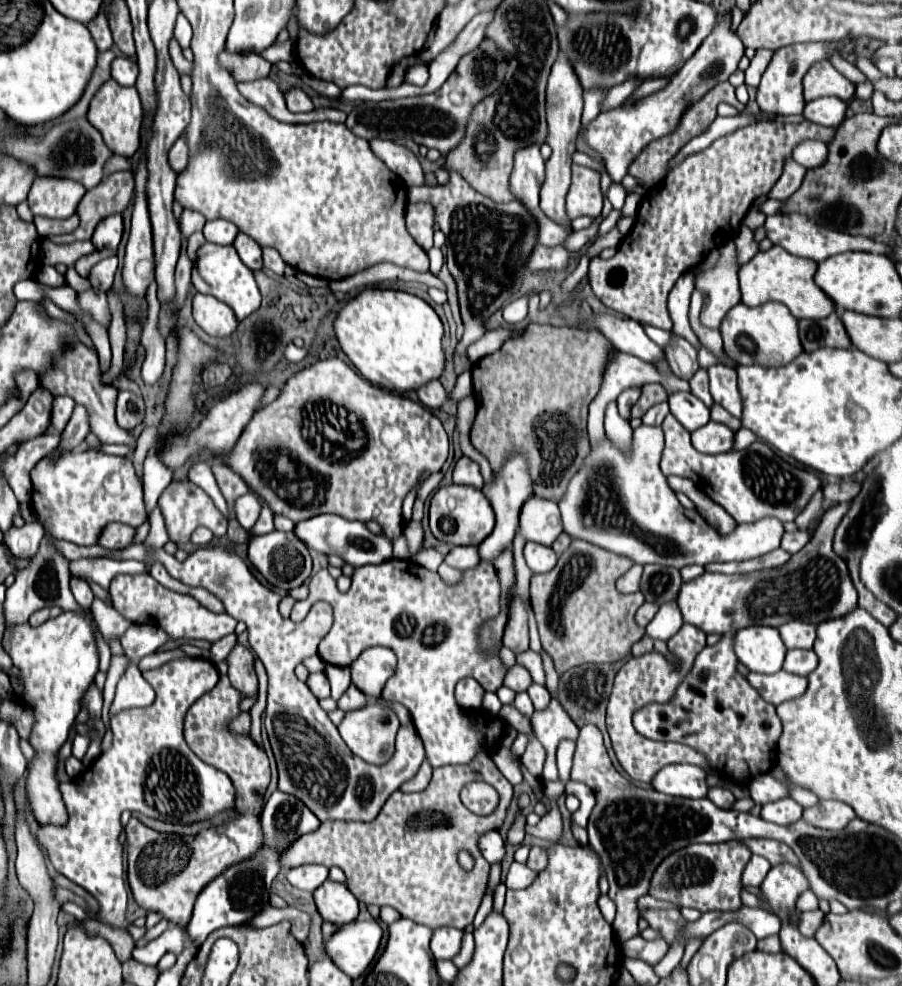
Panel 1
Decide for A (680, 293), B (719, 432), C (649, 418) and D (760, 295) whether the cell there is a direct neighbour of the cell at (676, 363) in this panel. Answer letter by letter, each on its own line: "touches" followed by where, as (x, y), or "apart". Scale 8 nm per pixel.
A: touches (689, 341)
B: apart
C: apart
D: apart

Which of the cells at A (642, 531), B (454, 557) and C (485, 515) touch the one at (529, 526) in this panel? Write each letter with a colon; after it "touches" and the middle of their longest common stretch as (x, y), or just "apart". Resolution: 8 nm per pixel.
A: touches (561, 518)
B: apart
C: apart

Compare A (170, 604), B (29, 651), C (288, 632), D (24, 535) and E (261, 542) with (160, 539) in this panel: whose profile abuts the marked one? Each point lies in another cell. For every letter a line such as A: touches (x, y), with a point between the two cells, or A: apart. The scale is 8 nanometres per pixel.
A: apart
B: apart
C: touches (150, 547)
D: apart
E: apart

